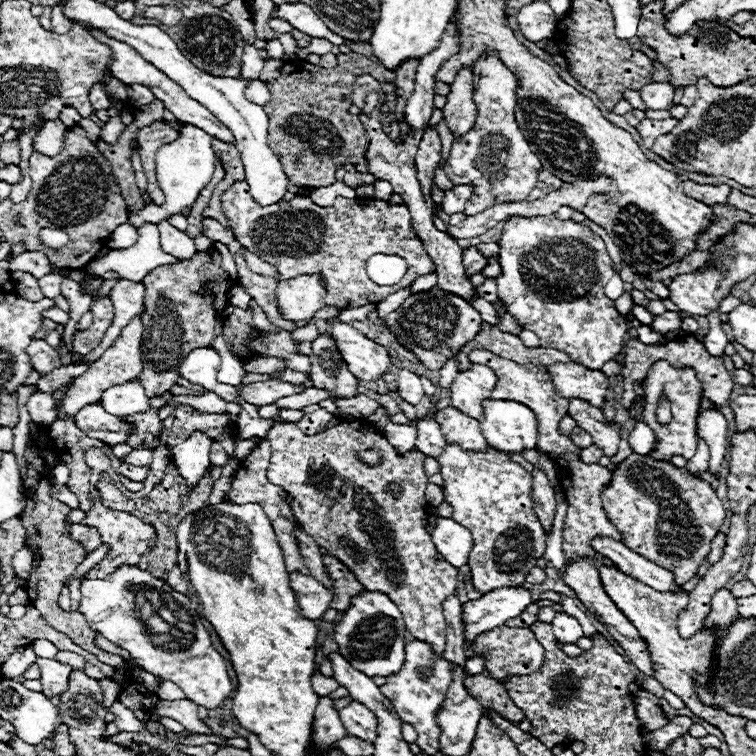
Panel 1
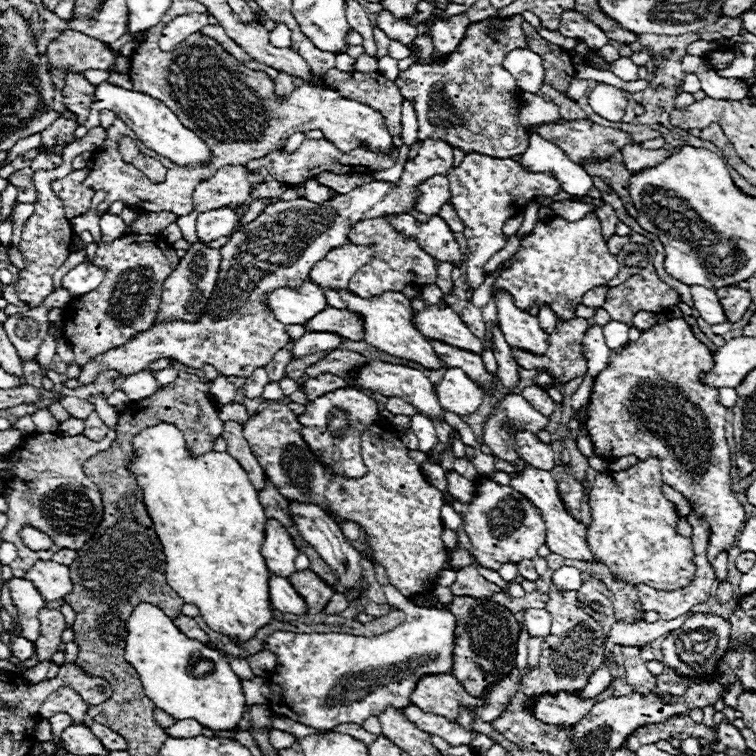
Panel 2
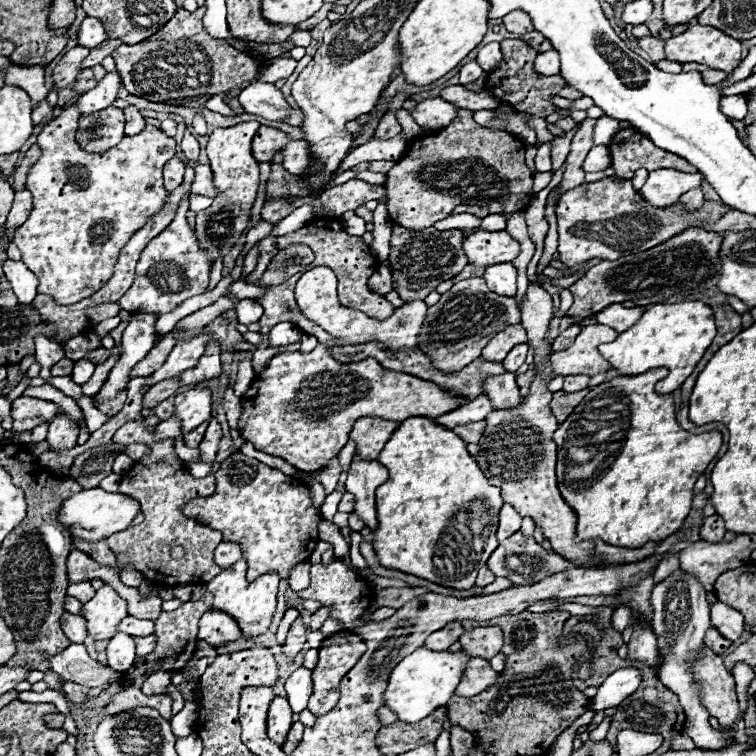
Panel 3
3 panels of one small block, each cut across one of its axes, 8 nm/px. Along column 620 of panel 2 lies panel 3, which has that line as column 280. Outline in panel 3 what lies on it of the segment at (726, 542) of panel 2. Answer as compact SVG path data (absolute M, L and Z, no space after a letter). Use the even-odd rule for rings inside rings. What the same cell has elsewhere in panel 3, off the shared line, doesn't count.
M318 344L312 352L284 350L270 358L266 370L262 370L262 374L256 374L250 388L244 392L238 430L244 442L254 444L256 450L280 456L302 472L314 472L326 466L344 448L354 422L362 416L378 416L384 420L398 422L402 418L412 418L414 414L438 418L446 412L466 406L468 402L468 398L458 398L458 394L450 394L450 390L442 390L442 386L434 382L426 382L410 374L384 370L376 358L364 358L360 362L350 364L338 362L332 358L330 346Z

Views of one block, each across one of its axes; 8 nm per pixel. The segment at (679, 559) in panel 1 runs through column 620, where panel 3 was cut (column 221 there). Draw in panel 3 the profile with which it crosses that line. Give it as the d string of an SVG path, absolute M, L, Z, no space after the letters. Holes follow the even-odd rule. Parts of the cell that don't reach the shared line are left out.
M234 452L220 462L214 478L216 492L182 506L182 514L214 530L222 530L224 540L238 542L246 558L246 578L250 582L266 574L266 570L274 570L284 580L290 578L292 568L306 562L318 542L320 512L312 504L306 482L286 476L242 452Z

